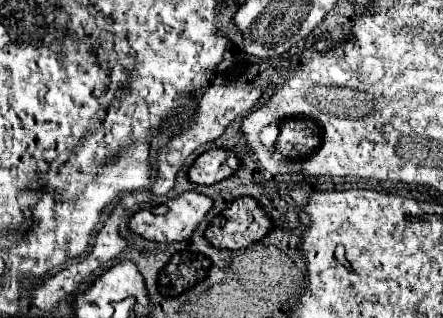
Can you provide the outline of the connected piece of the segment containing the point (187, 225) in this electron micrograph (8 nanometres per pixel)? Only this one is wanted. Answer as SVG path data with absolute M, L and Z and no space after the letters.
M183 192L167 202L169 210L165 214L155 214L153 210L137 212L131 218L129 228L147 240L189 240L213 204L215 200L201 192Z

